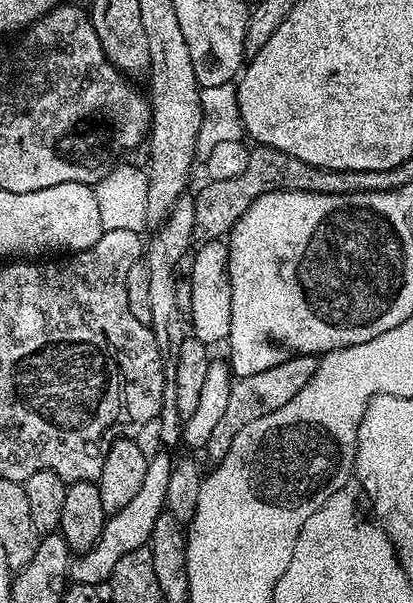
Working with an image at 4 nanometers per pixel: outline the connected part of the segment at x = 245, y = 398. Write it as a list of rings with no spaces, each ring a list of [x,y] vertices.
[[[303,355],[300,357],[290,357],[284,363],[276,367],[268,367],[268,371],[256,371],[256,375],[244,375],[237,378],[232,387],[232,395],[228,395],[228,408],[224,410],[222,418],[216,422],[216,427],[212,430],[212,436],[208,438],[204,453],[211,457],[211,462],[217,463],[224,459],[228,447],[232,447],[232,439],[248,423],[253,423],[255,419],[264,419],[264,415],[272,415],[272,411],[280,411],[284,403],[292,403],[296,395],[316,375],[316,367],[319,358],[314,355]]]

